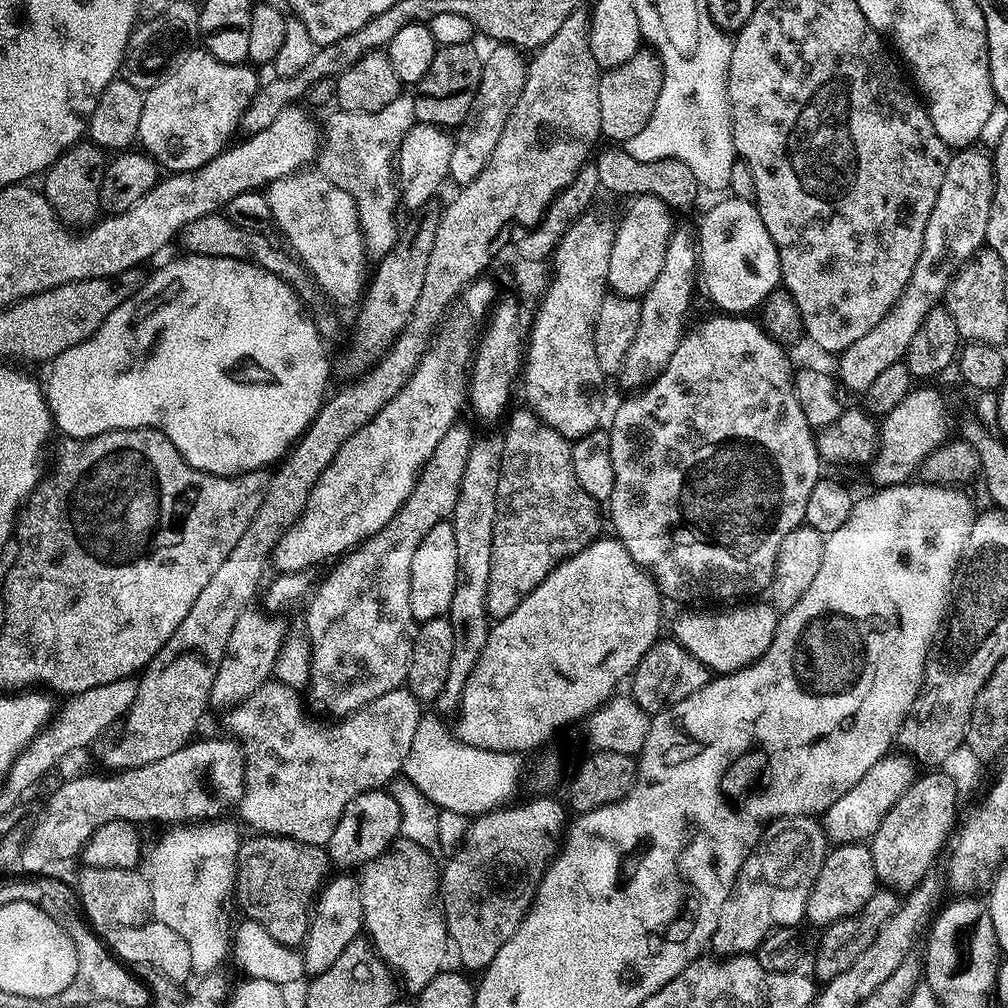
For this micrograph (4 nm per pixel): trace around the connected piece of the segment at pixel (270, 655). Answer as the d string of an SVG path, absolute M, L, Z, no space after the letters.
M249 606L238 614L238 622L234 622L234 630L230 630L230 642L224 651L222 662L218 666L218 674L214 678L214 686L210 690L209 705L213 709L226 710L233 704L246 699L258 686L267 684L273 675L276 659L282 650L290 629L284 620L271 620L264 612L255 612Z

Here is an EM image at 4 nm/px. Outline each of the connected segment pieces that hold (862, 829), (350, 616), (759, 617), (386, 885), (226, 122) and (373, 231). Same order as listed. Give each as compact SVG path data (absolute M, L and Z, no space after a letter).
M895 754L883 756L874 766L870 766L870 770L866 770L862 782L858 782L858 786L854 786L854 790L846 790L846 794L842 794L842 798L838 798L838 802L834 802L834 806L830 806L824 811L822 827L825 837L833 845L871 841L882 818L886 818L886 814L892 809L894 802L898 802L898 798L902 798L902 794L906 794L912 781L917 779L918 772L912 769L913 757L908 754L902 755L904 756L895 756Z
M421 468L420 475L416 478L416 484L412 488L412 493L408 495L404 505L396 511L394 518L390 518L390 522L386 522L386 526L382 526L382 530L378 530L378 534L374 534L363 544L356 545L347 554L339 557L331 565L331 568L333 567L332 573L321 582L320 589L313 594L312 601L308 604L308 629L306 629L308 643L312 650L310 689L312 688L313 698L334 712L335 717L342 718L349 712L356 712L362 706L374 702L374 698L382 698L382 694L390 694L390 690L401 687L407 681L408 663L412 653L412 637L416 635L418 627L414 614L410 614L410 562L414 562L414 550L418 550L418 542L422 542L422 538L426 538L426 534L430 534L431 528L445 523L451 517L454 506L458 502L461 482L462 472L425 472Z
M740 602L735 606L725 607L728 608L725 612L684 612L673 622L671 635L683 648L698 658L700 664L709 673L727 674L736 672L739 668L747 668L759 656L766 654L778 623L778 613L771 603L756 603L760 602Z
M397 838L382 855L363 865L358 876L360 901L364 911L363 931L370 939L372 947L376 949L377 956L393 973L400 972L405 986L412 994L418 994L424 989L426 982L430 982L430 978L445 971L447 964L444 963L448 960L448 952L450 953L448 927L444 921L444 909L439 901L441 869L438 864L436 868L436 859L433 853L422 850L422 846L410 840Z
M203 50L188 52L186 58L178 62L176 69L166 74L162 82L158 82L158 86L143 93L142 118L137 130L139 147L151 156L161 169L169 168L167 171L172 174L193 172L206 166L206 162L210 162L219 152L229 147L233 139L232 134L237 133L241 127L243 114L258 89L255 71L257 72L257 69L247 63L227 64Z
M401 94L398 98L394 98L394 102L390 102L390 106L382 106L382 110L377 112L341 112L339 110L333 111L334 114L328 120L328 125L323 125L322 128L322 143L318 148L318 168L324 173L324 176L330 183L338 185L342 190L346 190L346 194L350 194L350 198L356 203L356 210L358 214L358 222L360 223L360 233L364 236L364 247L367 255L373 258L385 256L396 244L398 235L398 224L396 228L396 204L398 208L398 172L394 167L397 155L400 150L400 143L402 138L412 129L413 124L417 123L416 115L414 114L414 95Z

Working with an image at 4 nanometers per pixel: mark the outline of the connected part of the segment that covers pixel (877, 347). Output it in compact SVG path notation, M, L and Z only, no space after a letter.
M969 146L965 149L959 149L951 155L946 170L946 178L942 182L930 218L927 219L926 232L922 238L922 254L918 254L918 262L910 274L908 285L905 286L902 294L896 300L896 305L884 315L882 322L878 322L878 326L874 326L874 330L862 334L862 338L858 338L858 342L854 342L849 348L839 353L840 372L838 371L838 380L847 391L849 388L850 391L857 392L857 394L865 393L871 382L878 377L878 374L881 374L882 370L889 369L895 363L903 361L908 349L913 347L925 317L929 316L932 309L945 299L945 292L953 276L969 263L973 255L985 247L987 241L986 226L989 225L989 214L992 209L993 190L995 188L995 163L989 153L988 155L983 154L978 149Z

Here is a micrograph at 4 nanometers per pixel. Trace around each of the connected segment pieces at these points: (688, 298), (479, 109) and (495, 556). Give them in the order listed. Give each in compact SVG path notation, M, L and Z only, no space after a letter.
M680 230L673 231L666 258L662 258L662 270L658 270L658 278L644 291L640 300L640 321L638 332L634 334L634 340L630 342L630 348L626 350L624 364L621 365L618 379L628 390L640 390L656 376L670 362L670 354L678 350L680 337L686 331L684 315L692 304L692 275L698 272L698 252L694 247L694 240Z
M503 42L497 43L493 48L496 49L482 60L484 69L478 82L478 94L466 118L454 132L448 175L451 183L456 183L456 186L474 182L474 178L482 174L486 162L490 162L490 154L494 154L494 146L498 146L498 138L502 138L506 118L510 118L510 110L514 110L528 77L526 56L521 49Z
M521 406L516 413L508 420L508 433L503 433L504 449L502 450L502 466L500 467L500 477L498 478L498 498L496 499L496 513L494 514L494 542L490 550L490 582L486 590L486 606L489 617L499 618L509 616L534 589L547 578L548 573L556 567L561 560L568 560L574 554L581 552L583 548L588 548L601 535L600 516L602 520L602 508L597 500L590 498L582 486L578 486L578 478L574 478L574 462L572 461L572 444L558 430L546 426L536 416L536 413L527 407Z

